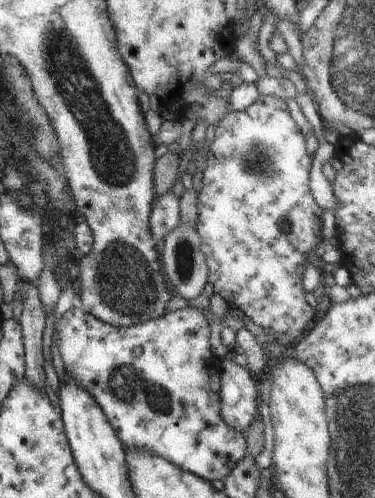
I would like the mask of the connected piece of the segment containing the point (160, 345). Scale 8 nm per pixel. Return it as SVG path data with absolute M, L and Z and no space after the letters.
M189 306L189 308L169 312L159 319L151 321L140 322L131 327L115 327L108 323L98 320L94 315L88 314L84 309L71 308L66 311L66 314L55 322L55 327L58 327L58 334L60 334L60 351L63 360L66 376L75 378L75 381L83 388L90 392L91 397L95 398L98 405L106 413L110 424L115 430L116 436L123 444L125 450L128 447L136 447L137 449L144 449L145 451L153 452L159 457L164 457L166 460L172 462L176 466L183 468L185 471L190 471L198 475L204 480L212 482L212 480L223 480L230 471L237 465L238 461L247 454L247 442L242 431L231 429L228 423L224 422L221 417L221 363L222 361L212 353L210 347L210 325L207 321L206 314L200 309Z

